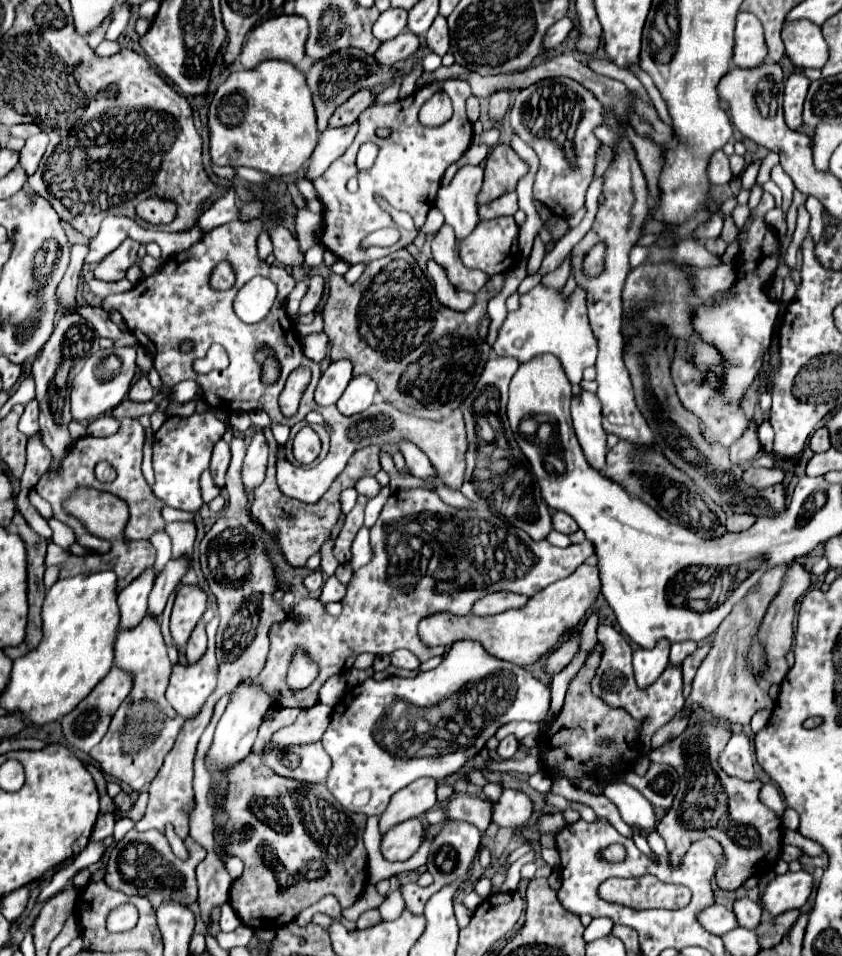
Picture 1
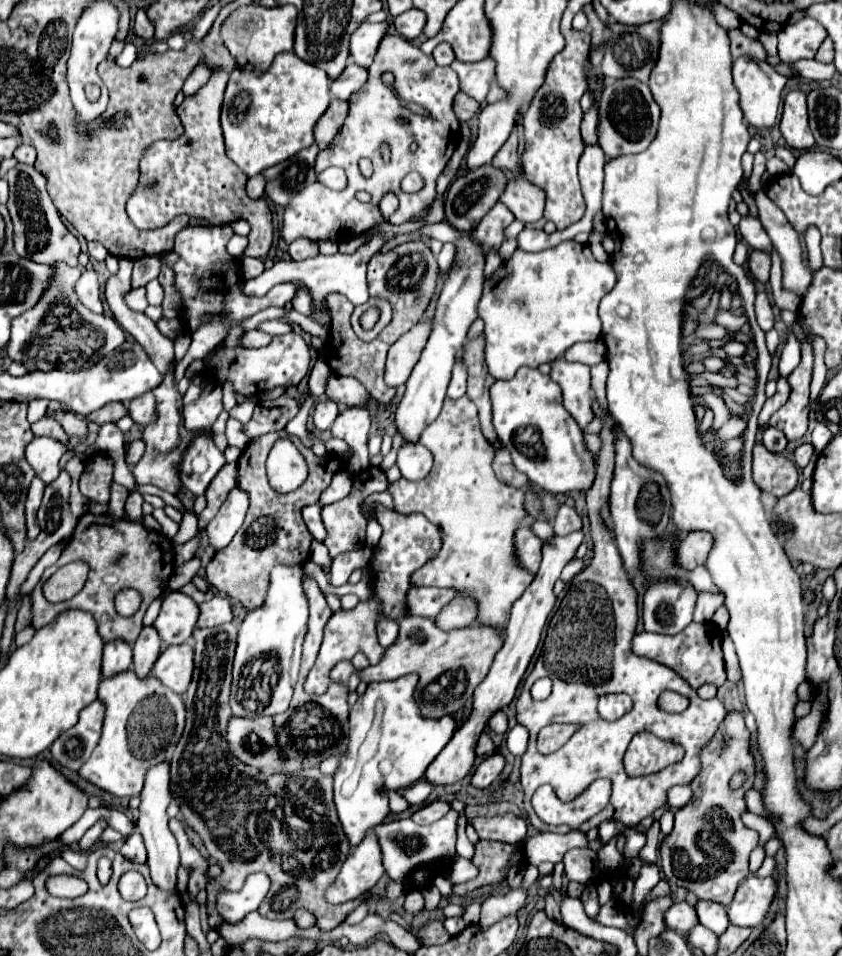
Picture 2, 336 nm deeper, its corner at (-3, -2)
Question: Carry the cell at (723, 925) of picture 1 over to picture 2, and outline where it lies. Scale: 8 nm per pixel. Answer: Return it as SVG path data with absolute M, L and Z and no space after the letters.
M673 903L665 911L665 927L677 931L679 935L687 933L687 929L693 929L699 921L695 921L695 909L689 903Z

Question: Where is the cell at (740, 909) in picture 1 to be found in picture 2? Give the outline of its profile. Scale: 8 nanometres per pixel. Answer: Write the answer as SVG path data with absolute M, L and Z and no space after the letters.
M697 901L695 905L697 919L703 927L711 929L715 935L723 933L723 929L729 927L727 921L727 909L723 905L715 905L713 901Z

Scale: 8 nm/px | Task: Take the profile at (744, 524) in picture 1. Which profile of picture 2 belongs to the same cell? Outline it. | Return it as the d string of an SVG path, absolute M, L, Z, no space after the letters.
M691 531L679 541L679 547L675 549L675 563L681 569L691 571L705 563L709 551L711 551L711 535L703 531Z

